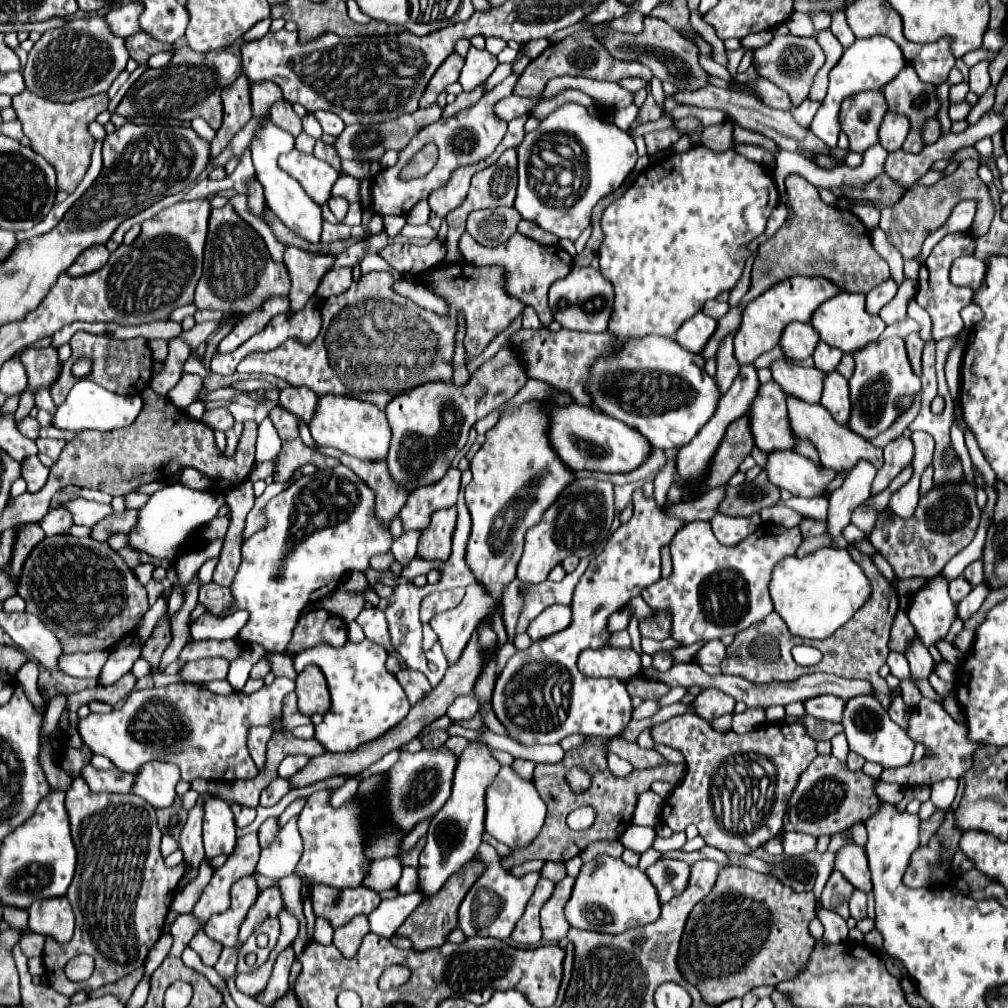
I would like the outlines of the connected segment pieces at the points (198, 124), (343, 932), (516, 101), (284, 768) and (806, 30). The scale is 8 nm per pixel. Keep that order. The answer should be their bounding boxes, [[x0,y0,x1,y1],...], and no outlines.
[[192,117,216,141],[334,915,370,957],[494,95,538,121],[278,755,310,779],[788,13,814,37]]

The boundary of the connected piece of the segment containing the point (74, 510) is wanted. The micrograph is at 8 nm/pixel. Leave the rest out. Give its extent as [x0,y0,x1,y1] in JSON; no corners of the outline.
[64,499,114,527]

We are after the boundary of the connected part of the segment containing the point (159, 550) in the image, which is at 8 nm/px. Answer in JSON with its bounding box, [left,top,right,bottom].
[130,483,224,561]

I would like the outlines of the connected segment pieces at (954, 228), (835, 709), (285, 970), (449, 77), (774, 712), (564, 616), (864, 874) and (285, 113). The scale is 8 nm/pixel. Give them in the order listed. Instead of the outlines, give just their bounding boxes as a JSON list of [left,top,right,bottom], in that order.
[[916,199,978,263],[804,695,846,723],[252,945,294,1007],[420,53,464,107],[764,705,786,725],[526,605,572,641],[836,841,872,891],[270,101,302,137]]

